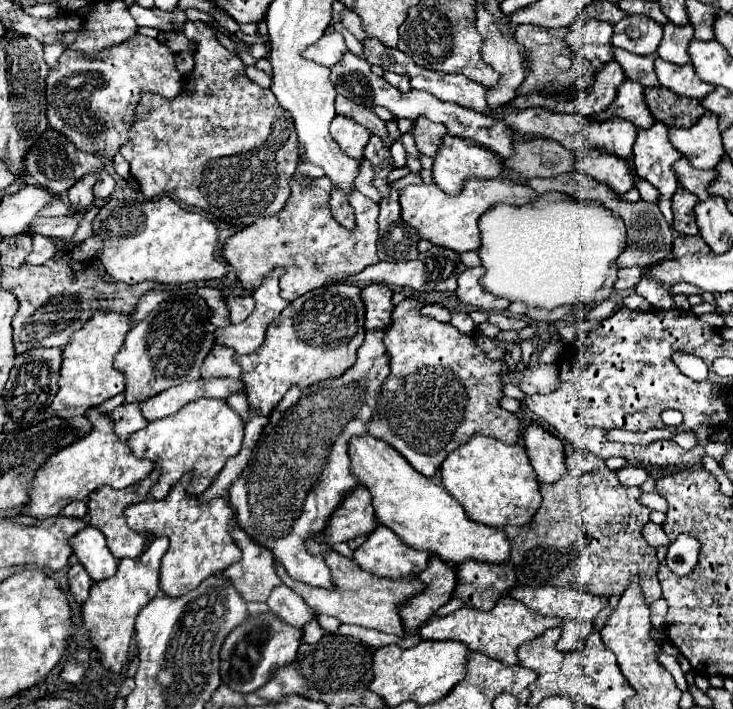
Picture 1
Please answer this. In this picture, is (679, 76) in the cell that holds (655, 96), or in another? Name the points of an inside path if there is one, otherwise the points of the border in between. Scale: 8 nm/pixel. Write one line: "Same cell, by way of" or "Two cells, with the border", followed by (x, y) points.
Two cells, with the border (661, 86), (667, 87), (668, 89), (670, 89), (670, 91), (673, 91), (678, 95), (683, 95), (684, 97), (691, 97), (692, 99), (700, 100)

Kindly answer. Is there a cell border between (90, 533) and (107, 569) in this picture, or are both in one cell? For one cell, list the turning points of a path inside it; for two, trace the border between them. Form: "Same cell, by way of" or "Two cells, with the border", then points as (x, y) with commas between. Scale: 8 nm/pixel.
Same cell, by way of (104, 555), (110, 562)

